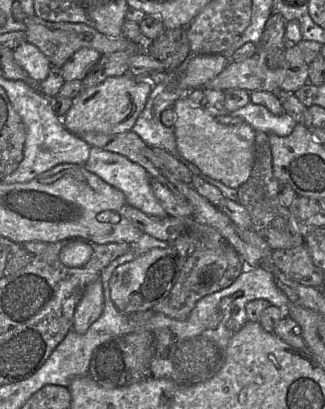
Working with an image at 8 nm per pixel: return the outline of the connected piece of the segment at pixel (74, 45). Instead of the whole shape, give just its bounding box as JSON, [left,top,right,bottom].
[24,16,134,67]

